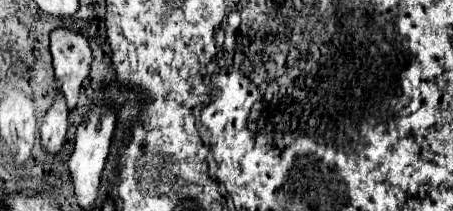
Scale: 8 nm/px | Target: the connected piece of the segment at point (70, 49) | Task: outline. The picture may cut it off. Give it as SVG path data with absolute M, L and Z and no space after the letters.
M59 28L51 32L51 56L59 90L65 96L69 110L73 110L79 102L79 90L83 80L89 76L93 60L89 42L81 34Z

